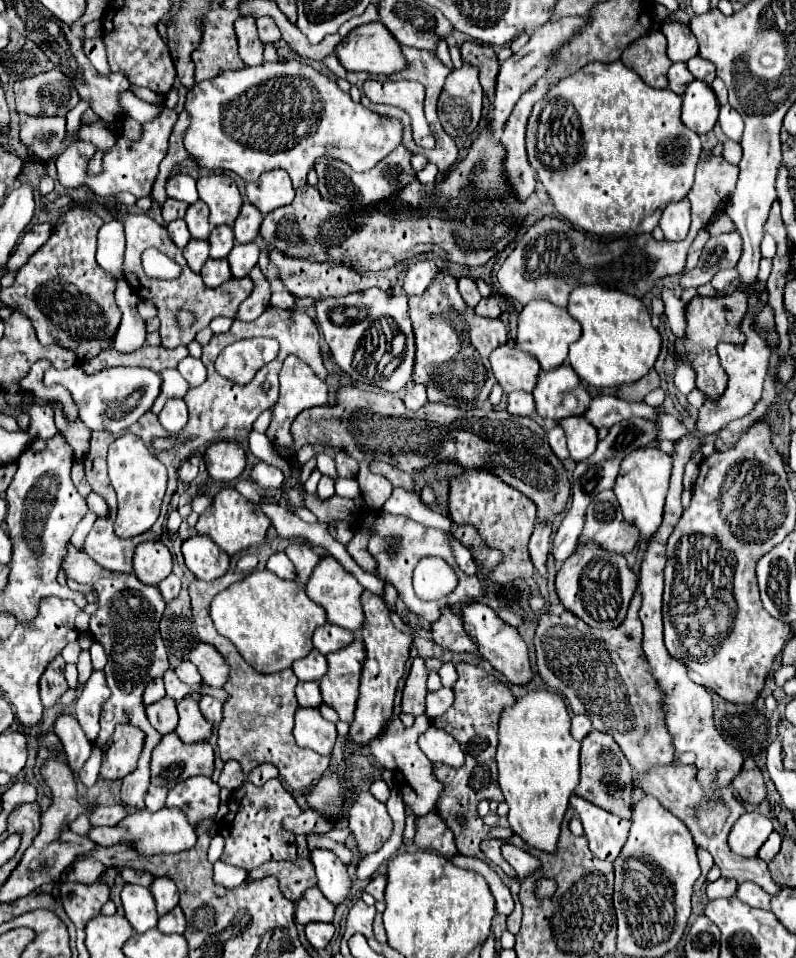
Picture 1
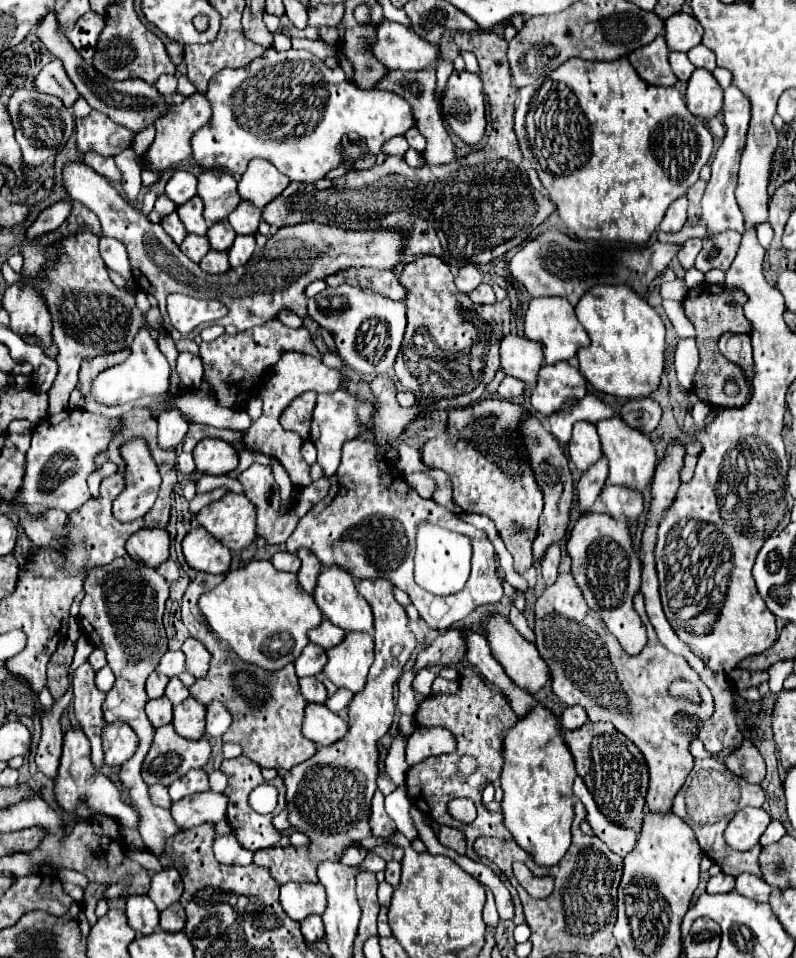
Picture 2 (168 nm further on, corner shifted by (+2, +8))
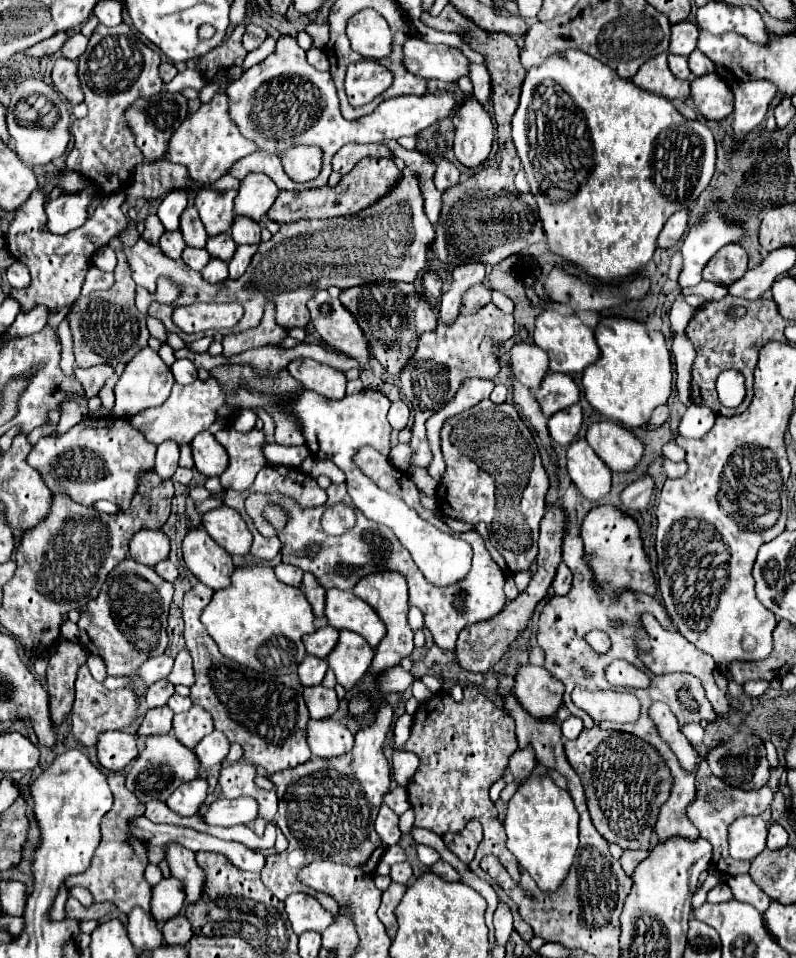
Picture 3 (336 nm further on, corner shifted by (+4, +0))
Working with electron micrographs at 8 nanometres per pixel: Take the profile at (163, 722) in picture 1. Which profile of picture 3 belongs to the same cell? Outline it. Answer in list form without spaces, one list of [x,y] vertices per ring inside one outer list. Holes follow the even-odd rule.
[[[161,706],[161,708],[147,710],[135,734],[137,734],[137,736],[169,734],[169,732],[171,732],[171,718],[173,718],[173,712],[171,712],[169,706]]]

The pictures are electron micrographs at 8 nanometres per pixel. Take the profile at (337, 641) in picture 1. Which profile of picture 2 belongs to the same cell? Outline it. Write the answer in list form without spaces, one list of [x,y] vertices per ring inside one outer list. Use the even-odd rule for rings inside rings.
[[[325,618],[317,628],[309,630],[309,640],[311,640],[313,644],[319,644],[319,646],[325,648],[325,650],[341,644],[343,638],[345,638],[345,630],[341,630],[339,626],[333,626],[327,618]]]

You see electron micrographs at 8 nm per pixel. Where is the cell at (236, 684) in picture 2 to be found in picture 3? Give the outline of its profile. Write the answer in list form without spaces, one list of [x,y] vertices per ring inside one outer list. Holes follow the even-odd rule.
[[[205,584],[193,586],[183,600],[185,620],[185,644],[193,658],[195,684],[191,686],[191,700],[203,706],[215,720],[215,728],[221,730],[229,742],[237,742],[243,748],[243,758],[253,766],[259,766],[267,774],[275,774],[287,768],[295,768],[311,758],[307,746],[307,722],[309,712],[303,700],[303,686],[297,674],[265,676],[229,658],[223,658],[215,640],[207,634],[199,616],[213,596],[213,590]]]

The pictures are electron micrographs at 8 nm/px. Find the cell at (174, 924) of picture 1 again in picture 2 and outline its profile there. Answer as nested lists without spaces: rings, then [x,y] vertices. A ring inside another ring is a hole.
[[[175,902],[173,906],[165,908],[161,912],[161,922],[159,926],[165,930],[165,932],[181,932],[183,926],[185,926],[185,910],[179,902]]]

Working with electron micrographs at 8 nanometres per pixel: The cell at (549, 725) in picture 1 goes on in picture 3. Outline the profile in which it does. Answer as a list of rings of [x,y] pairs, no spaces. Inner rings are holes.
[[[532,748],[517,750],[509,758],[508,768],[515,776],[518,786],[517,794],[509,800],[505,818],[507,848],[517,858],[519,866],[529,872],[529,876],[537,882],[541,890],[553,892],[559,890],[559,886],[565,882],[573,858],[577,854],[579,814],[567,790],[555,786],[555,782],[551,782],[551,778],[547,776],[533,776],[534,761],[535,754]]]

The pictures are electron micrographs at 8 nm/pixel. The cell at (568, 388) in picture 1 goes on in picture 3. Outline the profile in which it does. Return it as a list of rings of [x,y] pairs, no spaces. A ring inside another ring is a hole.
[[[551,372],[543,378],[543,384],[537,392],[537,402],[545,416],[553,416],[555,412],[579,402],[579,386],[569,374]]]

